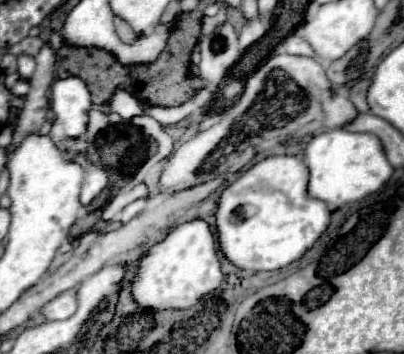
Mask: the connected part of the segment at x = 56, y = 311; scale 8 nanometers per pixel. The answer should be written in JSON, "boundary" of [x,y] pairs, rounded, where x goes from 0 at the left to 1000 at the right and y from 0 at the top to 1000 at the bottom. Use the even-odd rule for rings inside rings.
{"boundary":[[[158,822],[144,839],[134,839],[124,856],[114,856],[99,884],[129,907],[129,901],[163,901],[188,879],[188,839],[178,822]]]}

